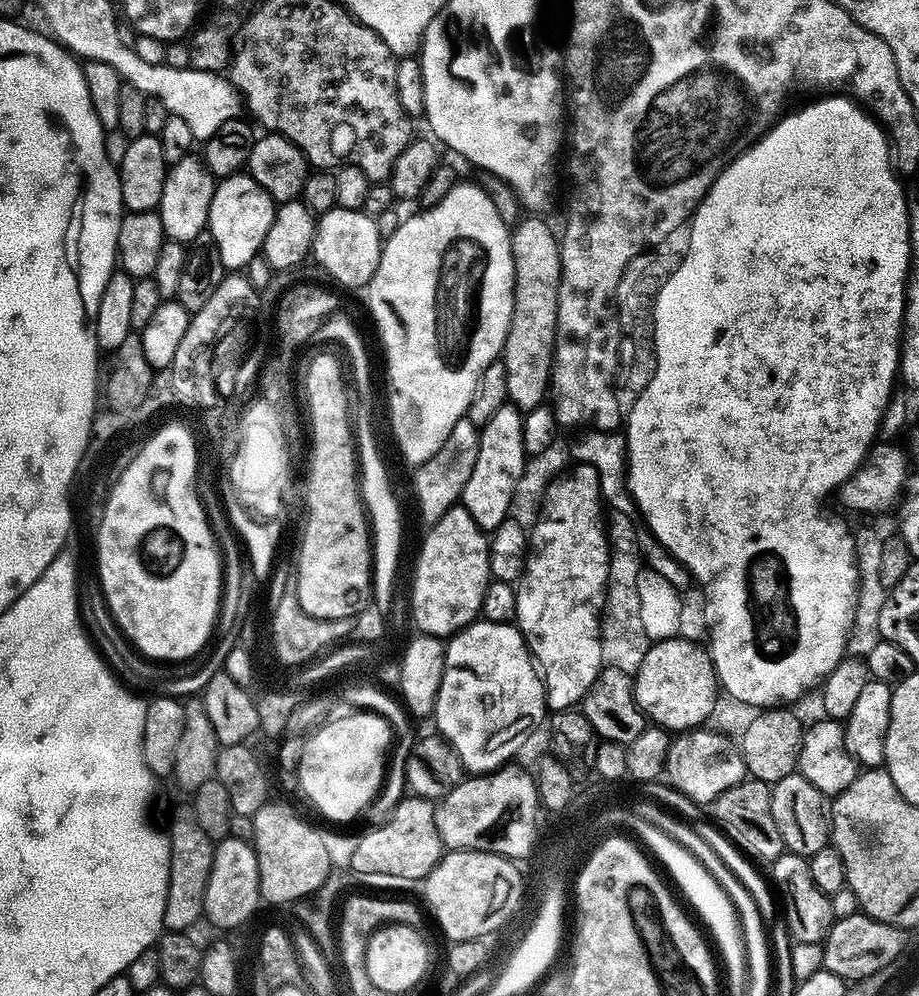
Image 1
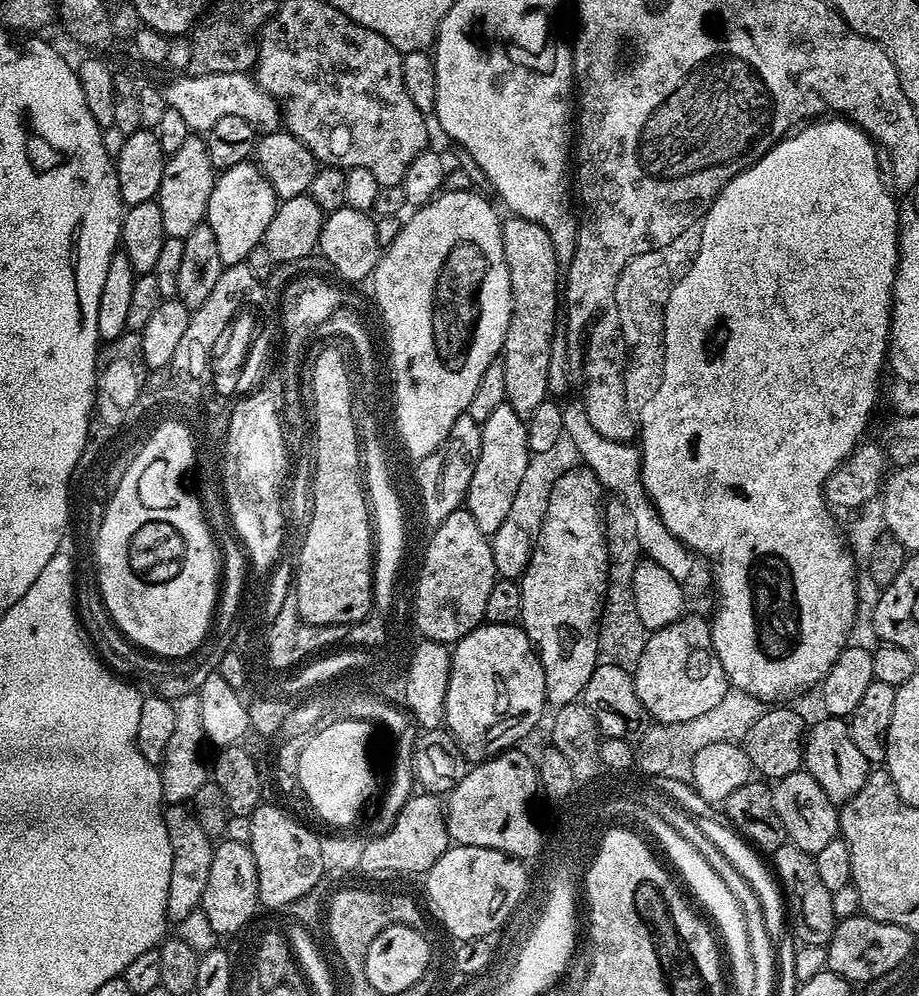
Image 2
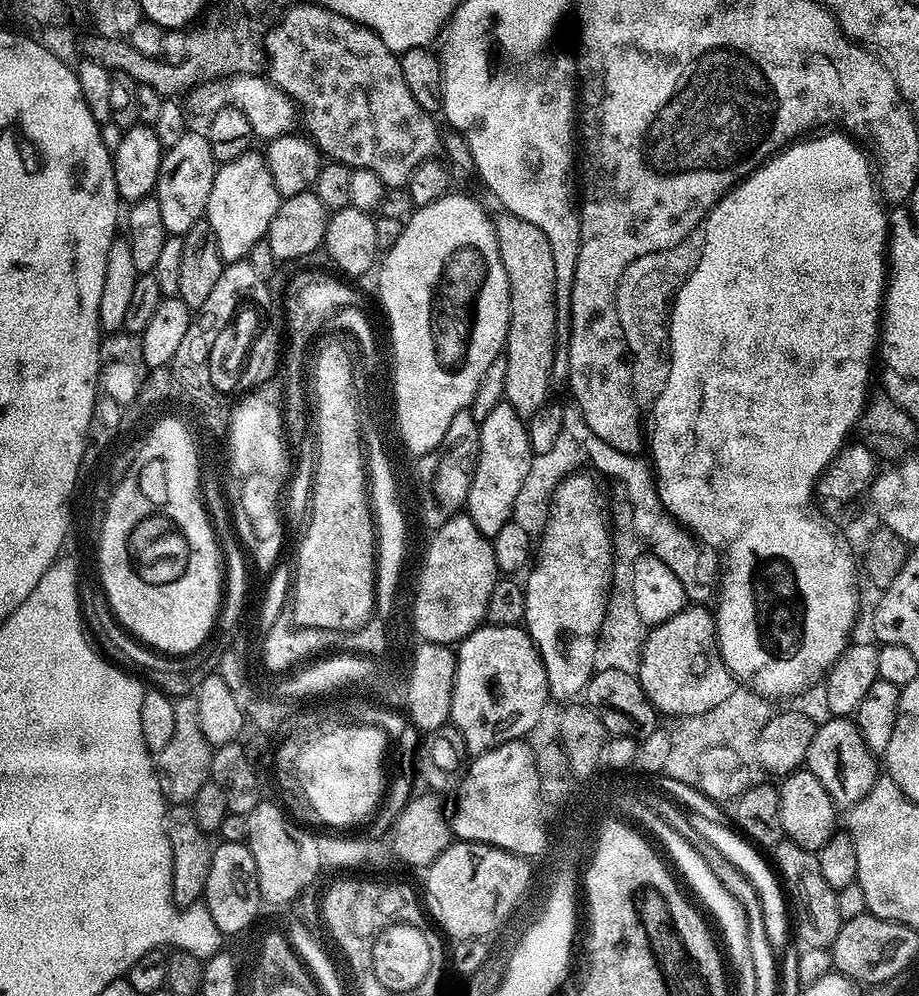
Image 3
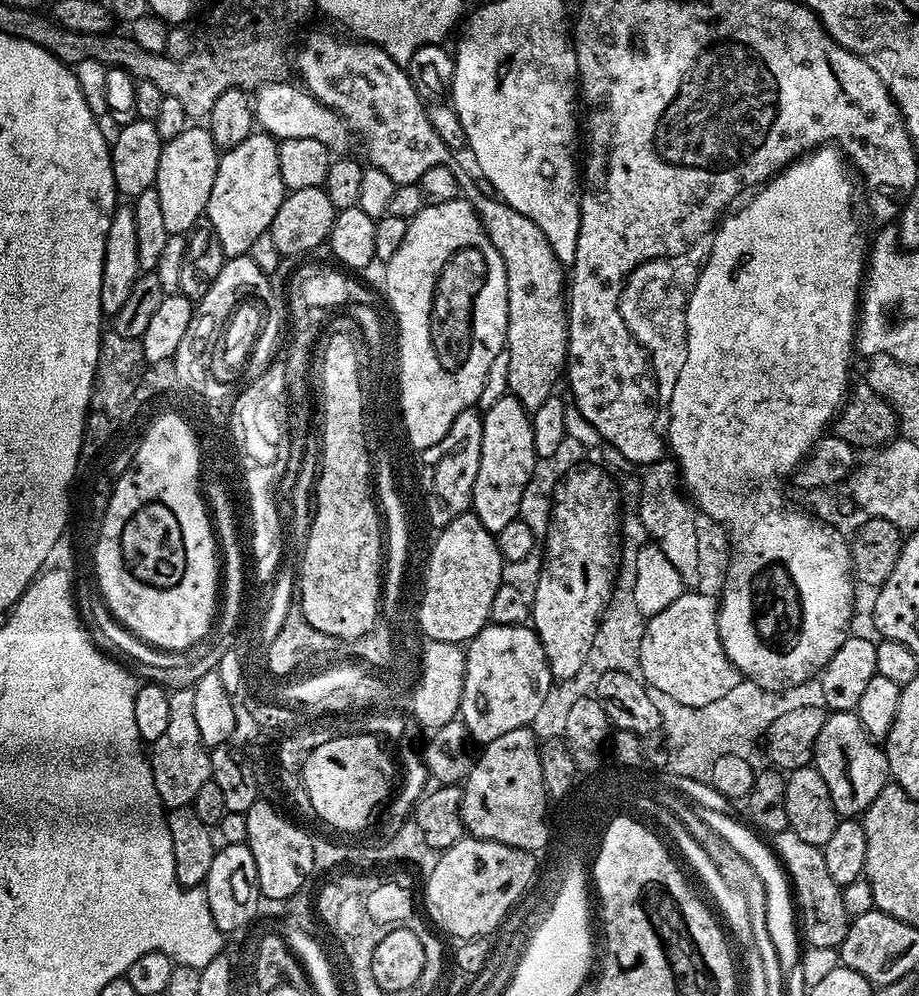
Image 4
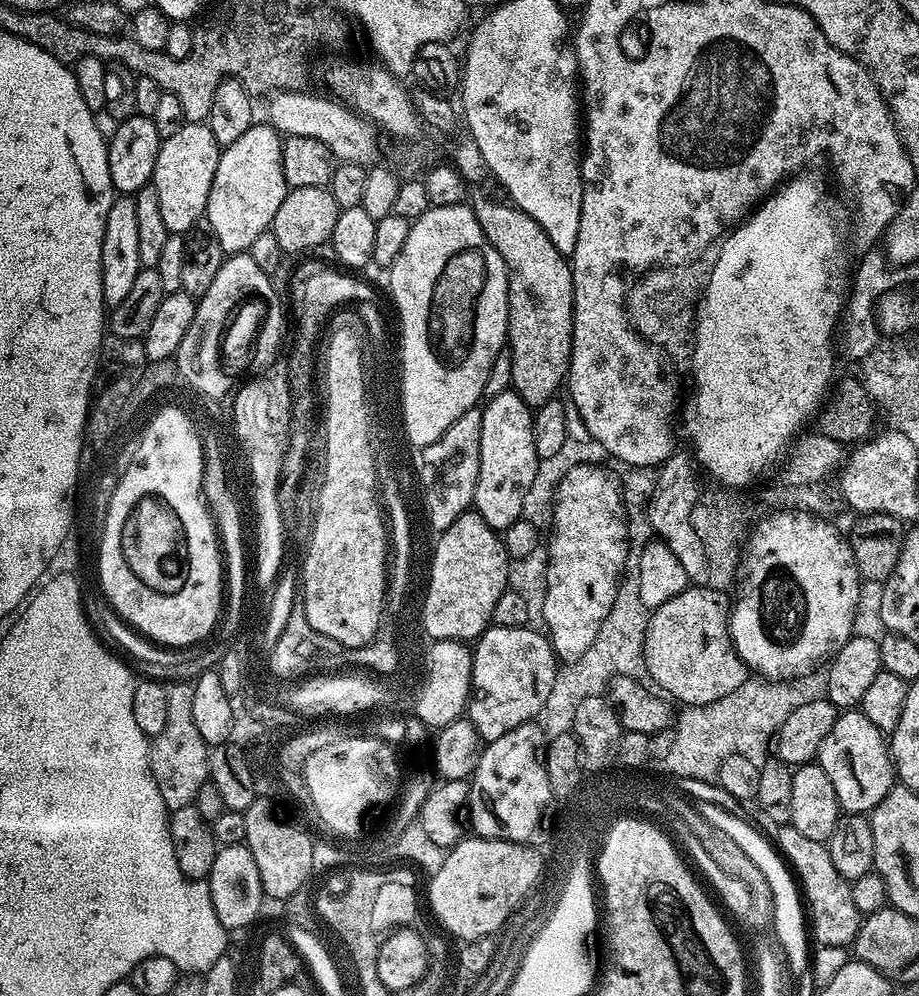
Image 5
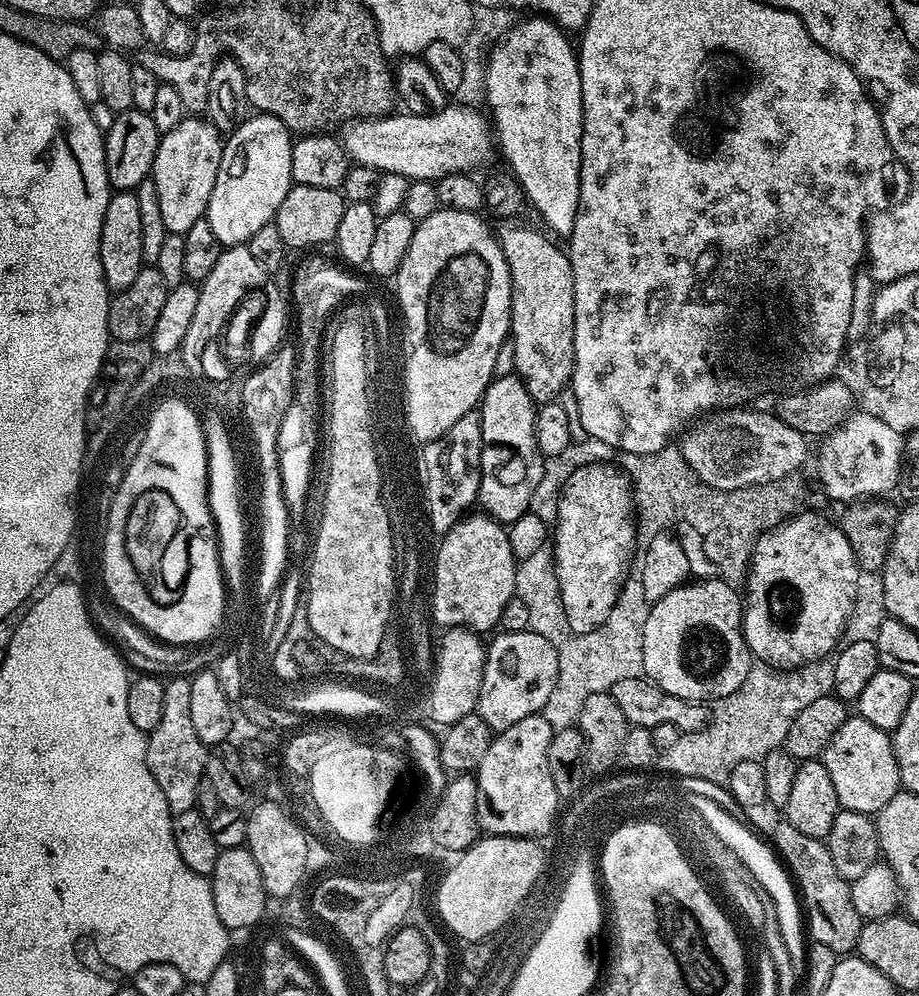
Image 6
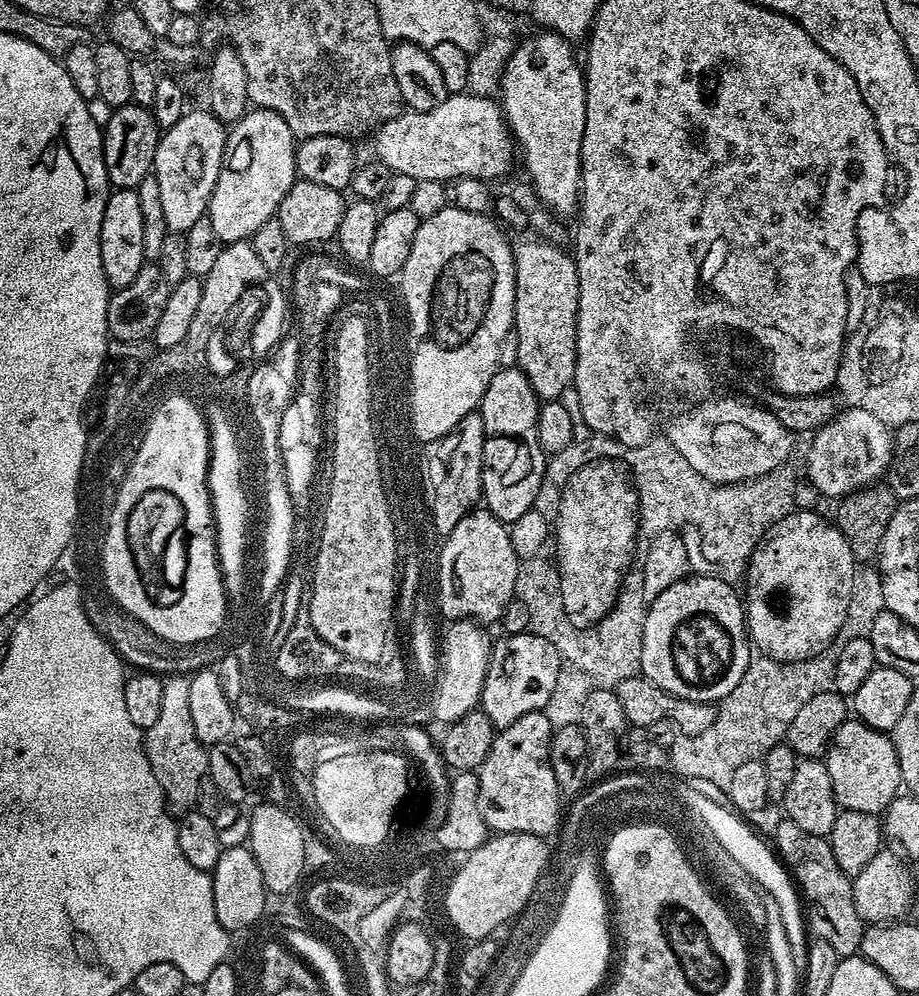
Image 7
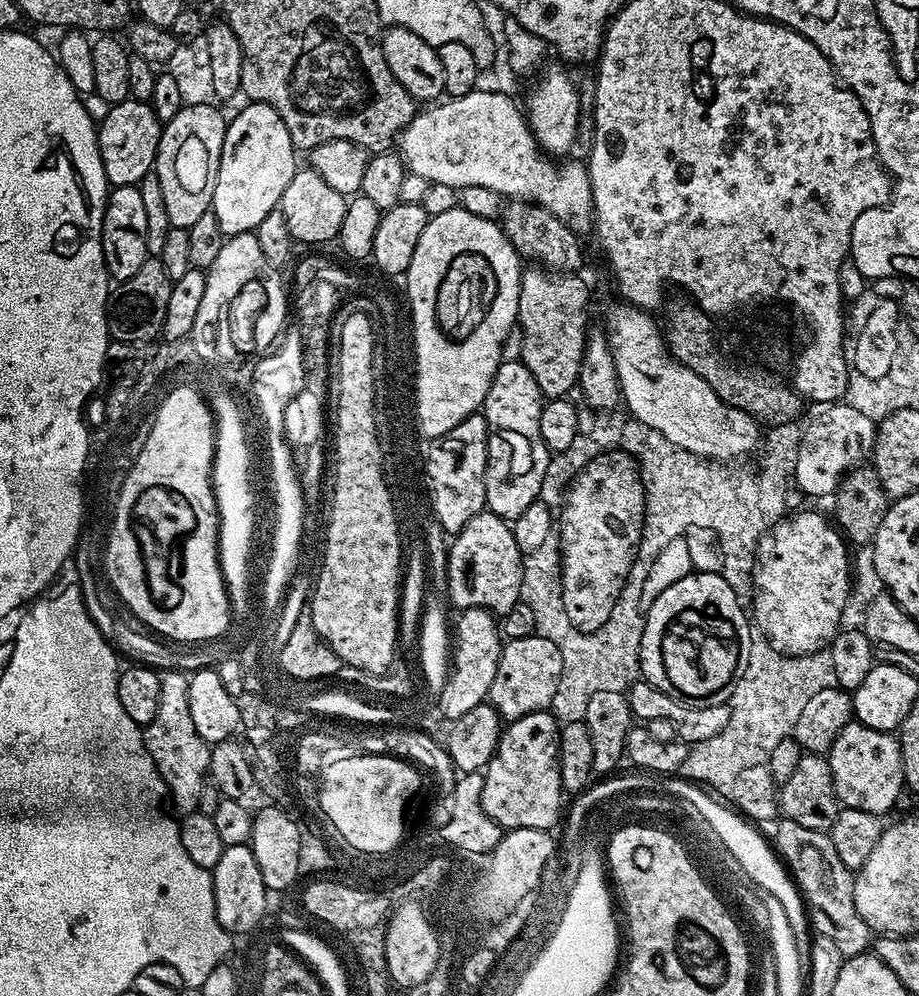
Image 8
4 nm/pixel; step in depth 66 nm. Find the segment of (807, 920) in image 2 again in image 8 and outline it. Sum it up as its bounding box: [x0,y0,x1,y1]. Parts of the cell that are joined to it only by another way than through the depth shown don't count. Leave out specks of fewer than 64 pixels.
[774,818,874,958]

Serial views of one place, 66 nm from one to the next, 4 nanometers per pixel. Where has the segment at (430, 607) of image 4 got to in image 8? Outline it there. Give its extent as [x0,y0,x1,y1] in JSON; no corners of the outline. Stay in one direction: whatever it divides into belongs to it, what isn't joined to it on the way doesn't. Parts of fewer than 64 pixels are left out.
[447,510,524,618]

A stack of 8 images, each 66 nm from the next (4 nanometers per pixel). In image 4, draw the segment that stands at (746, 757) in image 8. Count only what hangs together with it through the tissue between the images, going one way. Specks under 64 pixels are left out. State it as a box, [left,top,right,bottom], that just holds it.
[660,678,824,782]

